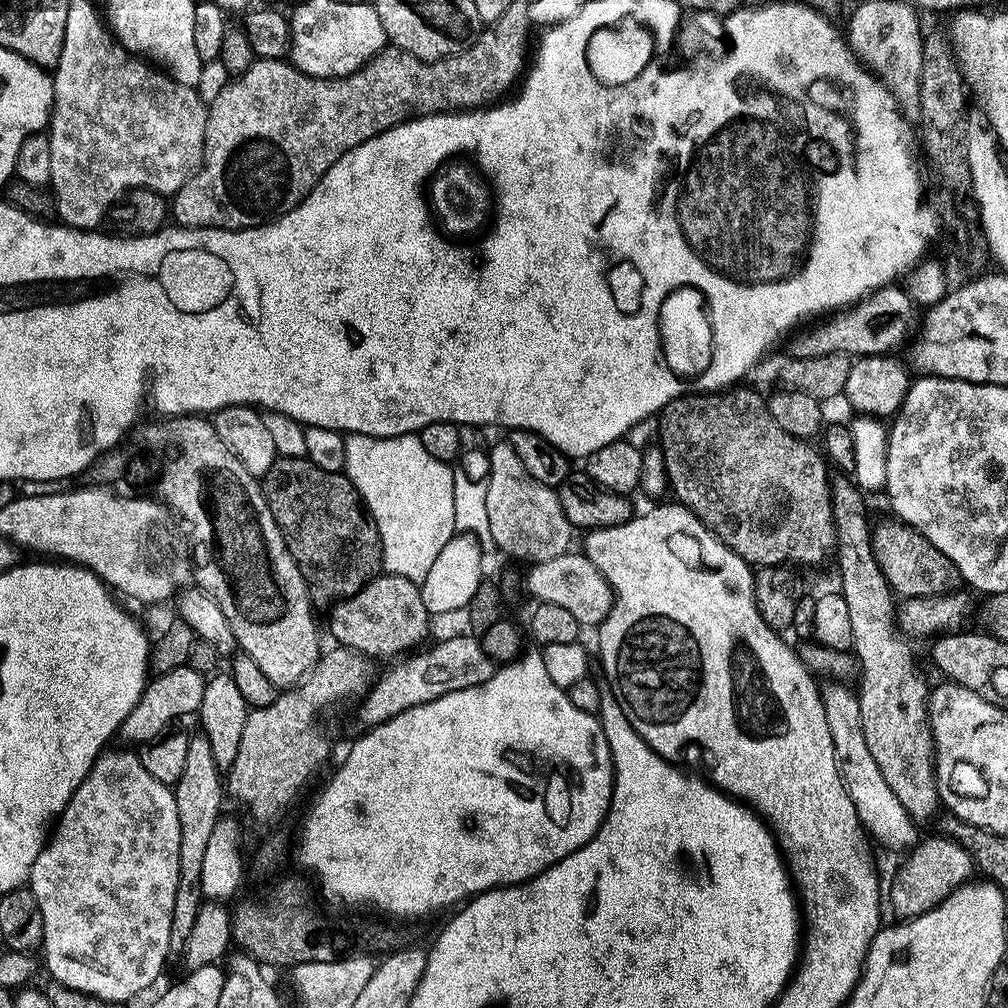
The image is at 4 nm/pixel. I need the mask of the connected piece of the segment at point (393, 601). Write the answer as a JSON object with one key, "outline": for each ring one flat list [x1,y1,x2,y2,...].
{"outline":[[401,576,377,577,356,596,337,603,330,630,341,647,370,660,394,658,420,645,430,632,432,617,422,599,421,587]]}

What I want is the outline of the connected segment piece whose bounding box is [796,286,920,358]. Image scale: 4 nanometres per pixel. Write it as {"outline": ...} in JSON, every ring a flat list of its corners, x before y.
{"outline":[[898,286,880,288,847,311,846,318,838,316,831,319,834,321,819,330,818,339,814,336,806,337,796,350,802,358,826,357,836,352,846,353,853,358,889,355,909,338,918,312,919,307,905,289]]}

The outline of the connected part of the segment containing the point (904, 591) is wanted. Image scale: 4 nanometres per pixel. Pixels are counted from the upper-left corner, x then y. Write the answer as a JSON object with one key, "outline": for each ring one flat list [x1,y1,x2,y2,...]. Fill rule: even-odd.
{"outline":[[893,520,875,529,872,544,878,566,897,597,909,600,928,600,932,596,946,596,961,587,960,571,920,532,903,522]]}

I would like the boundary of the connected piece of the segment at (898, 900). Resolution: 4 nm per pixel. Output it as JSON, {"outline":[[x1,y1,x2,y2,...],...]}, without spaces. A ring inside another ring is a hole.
{"outline":[[939,838,940,840,928,840,919,846,913,847,908,861,900,868,896,881,892,884,892,908,900,918,915,918,925,916,932,912,957,887,969,883,973,879,974,863,972,856,958,842],[925,842,925,844,924,844]]}

